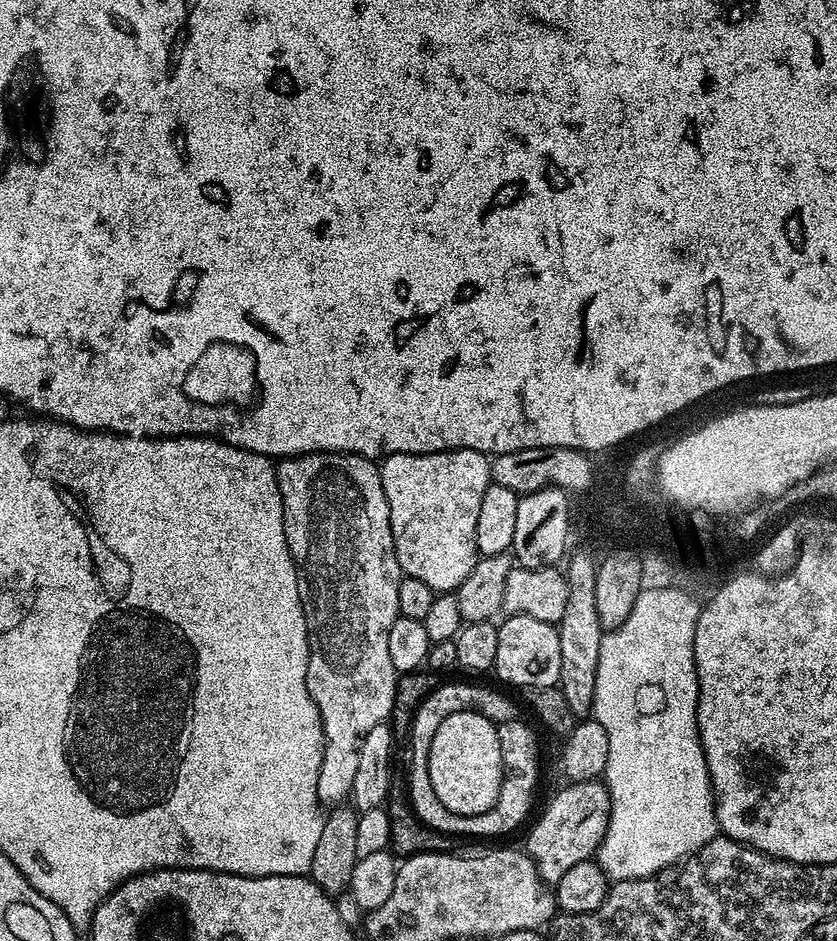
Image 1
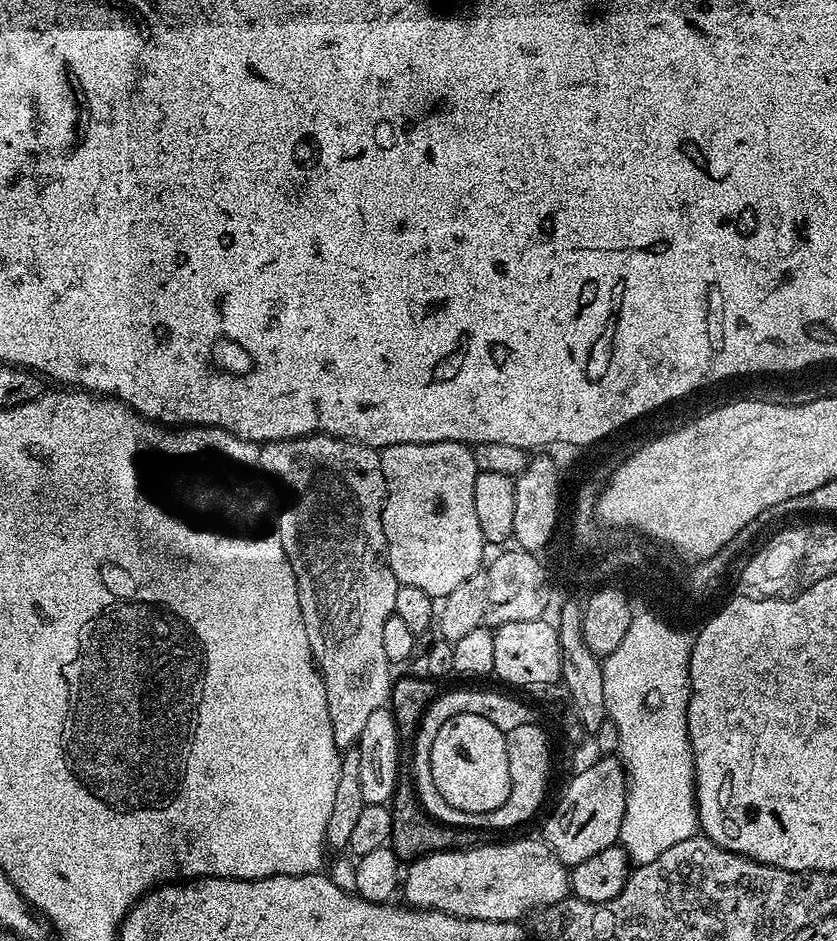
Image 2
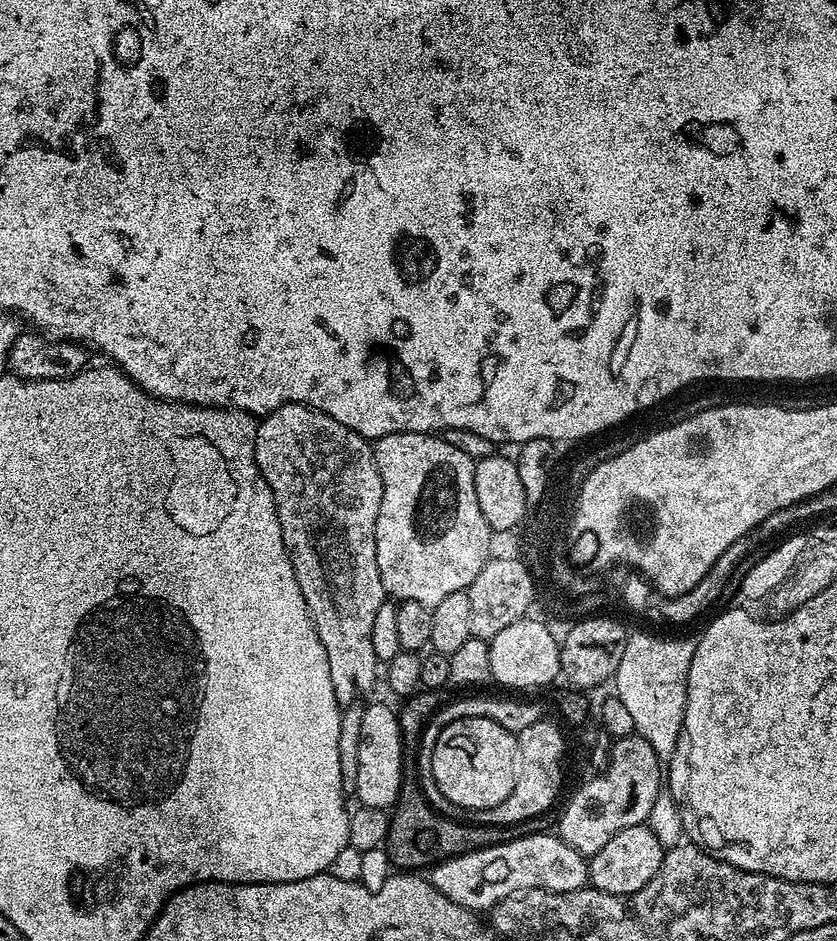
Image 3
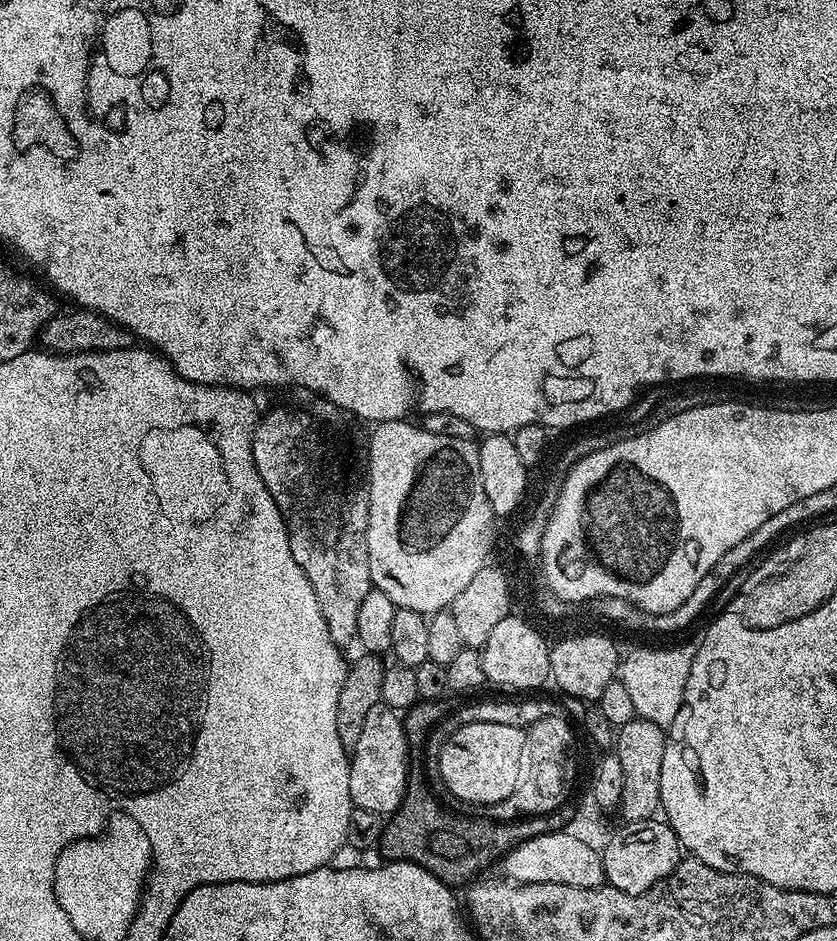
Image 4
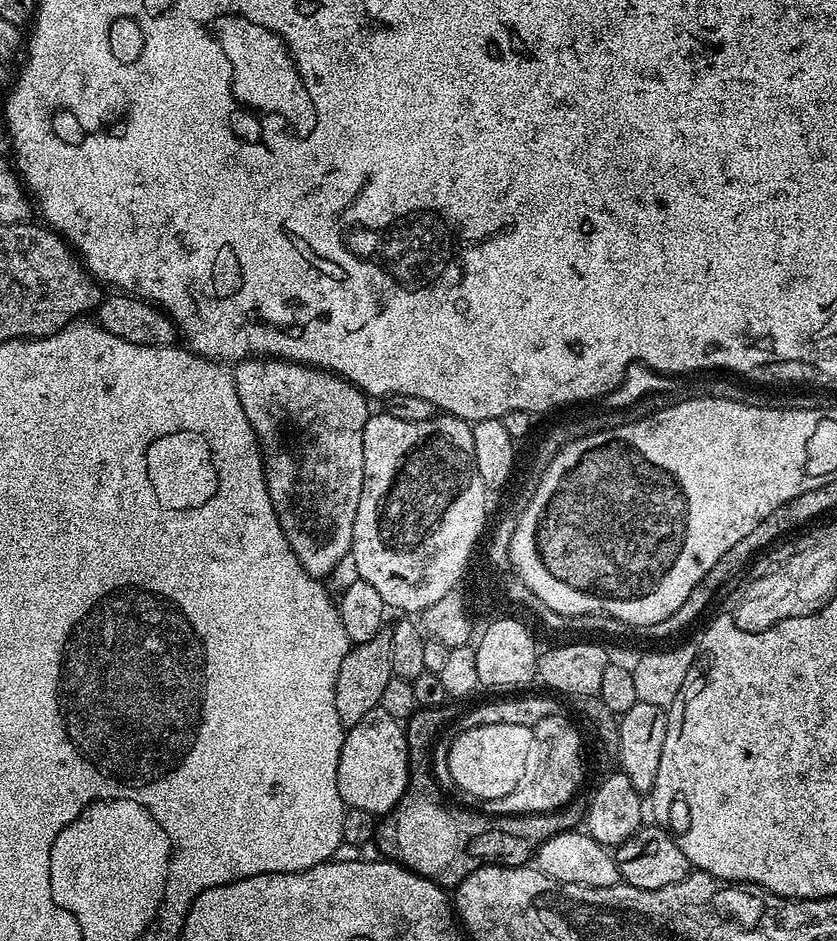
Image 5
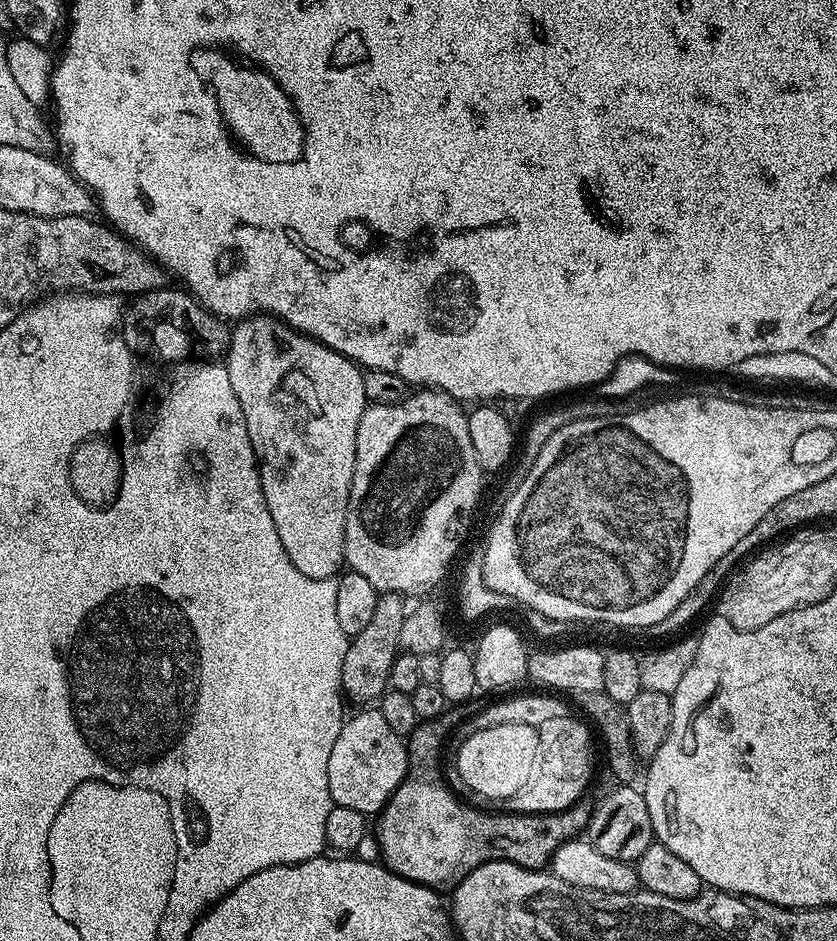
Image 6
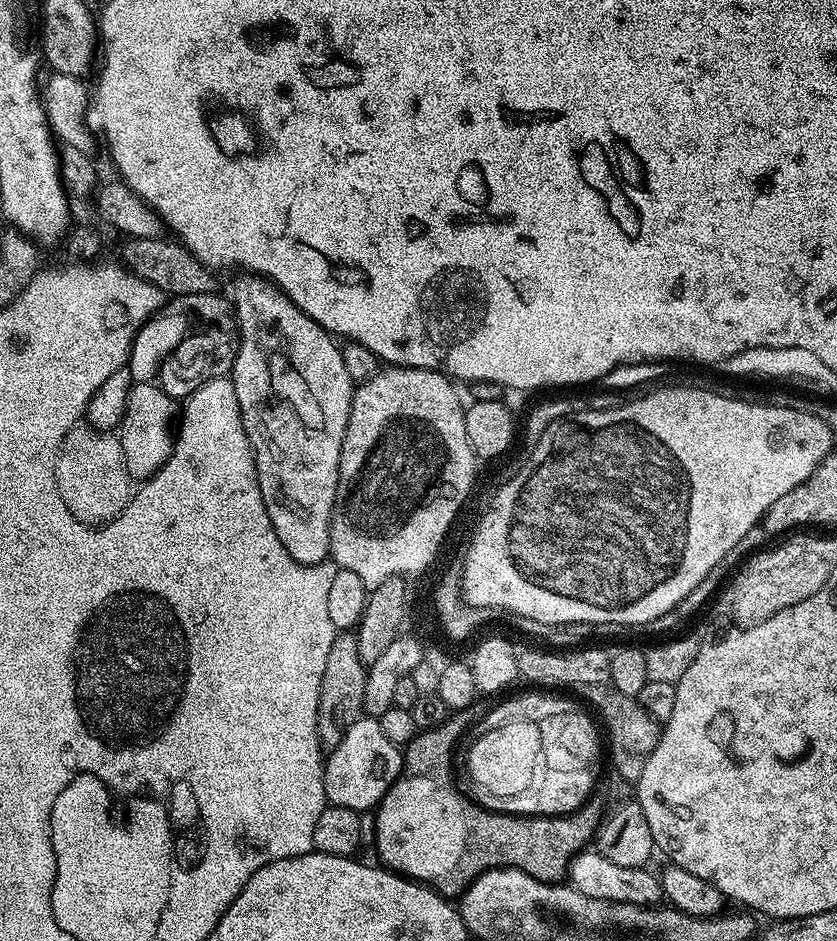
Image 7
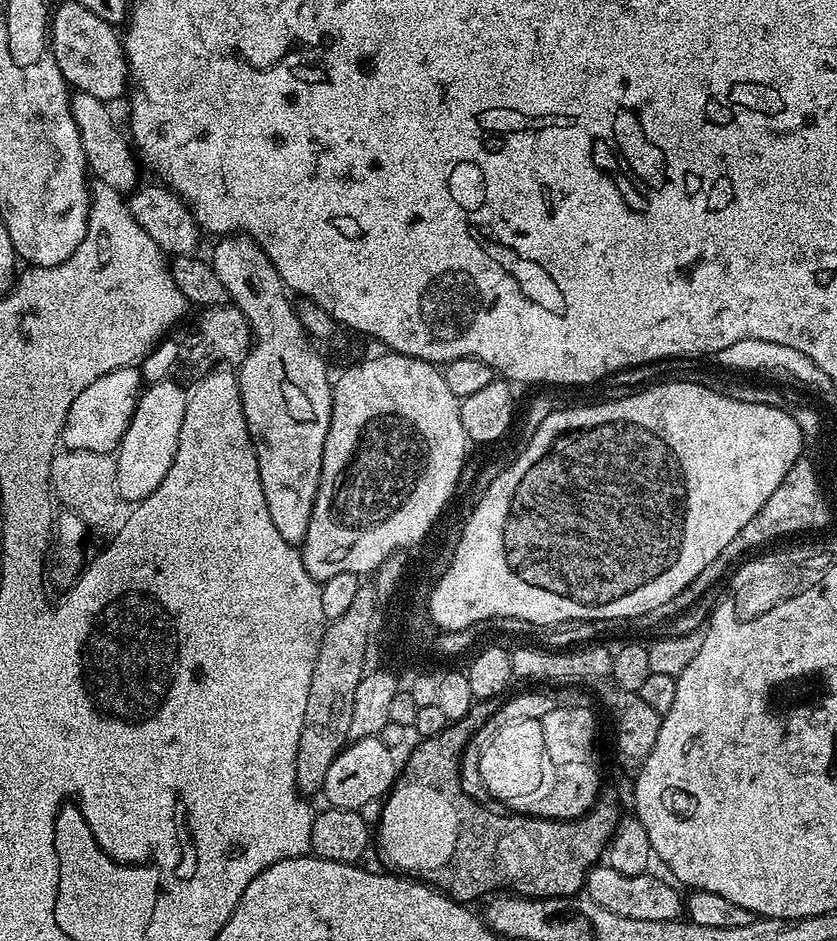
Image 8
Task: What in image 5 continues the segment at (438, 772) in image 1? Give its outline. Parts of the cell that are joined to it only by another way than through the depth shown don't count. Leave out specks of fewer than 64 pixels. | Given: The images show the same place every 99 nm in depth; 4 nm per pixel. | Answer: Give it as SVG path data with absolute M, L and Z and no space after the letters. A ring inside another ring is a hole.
M483 724L476 729L466 730L458 734L452 741L449 750L449 772L452 783L458 789L476 796L477 801L502 798L518 786L522 778L522 770L526 770L526 754L530 754L532 730L526 724Z

